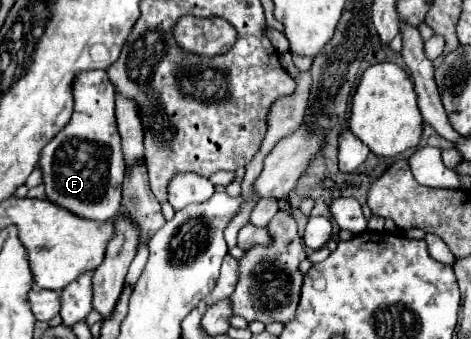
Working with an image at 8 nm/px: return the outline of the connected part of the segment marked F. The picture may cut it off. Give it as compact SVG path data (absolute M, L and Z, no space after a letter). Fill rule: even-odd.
M84 71L76 77L72 93L72 119L40 153L38 165L44 173L46 197L76 215L106 221L116 217L120 209L120 187L126 169L116 129L114 85L108 81L106 71Z

